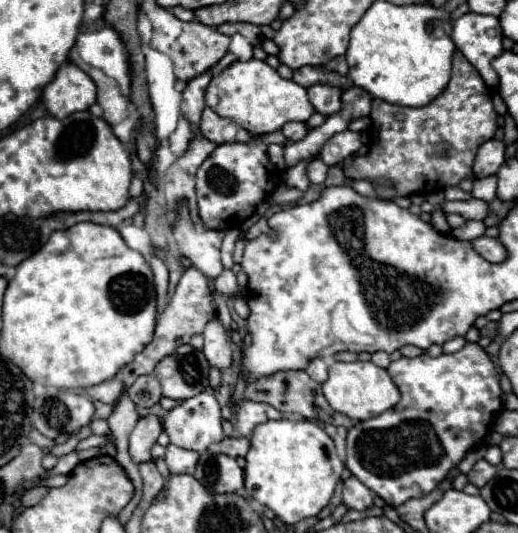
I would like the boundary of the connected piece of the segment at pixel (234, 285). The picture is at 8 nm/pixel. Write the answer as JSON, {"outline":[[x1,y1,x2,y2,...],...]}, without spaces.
{"outline":[[224,271,220,277,216,277,216,281,214,281,214,289,218,291,218,293,222,293,222,295,240,295,240,297,244,297,246,293,244,293,244,289,238,285,238,281,236,281,236,275,232,273,232,271]]}

